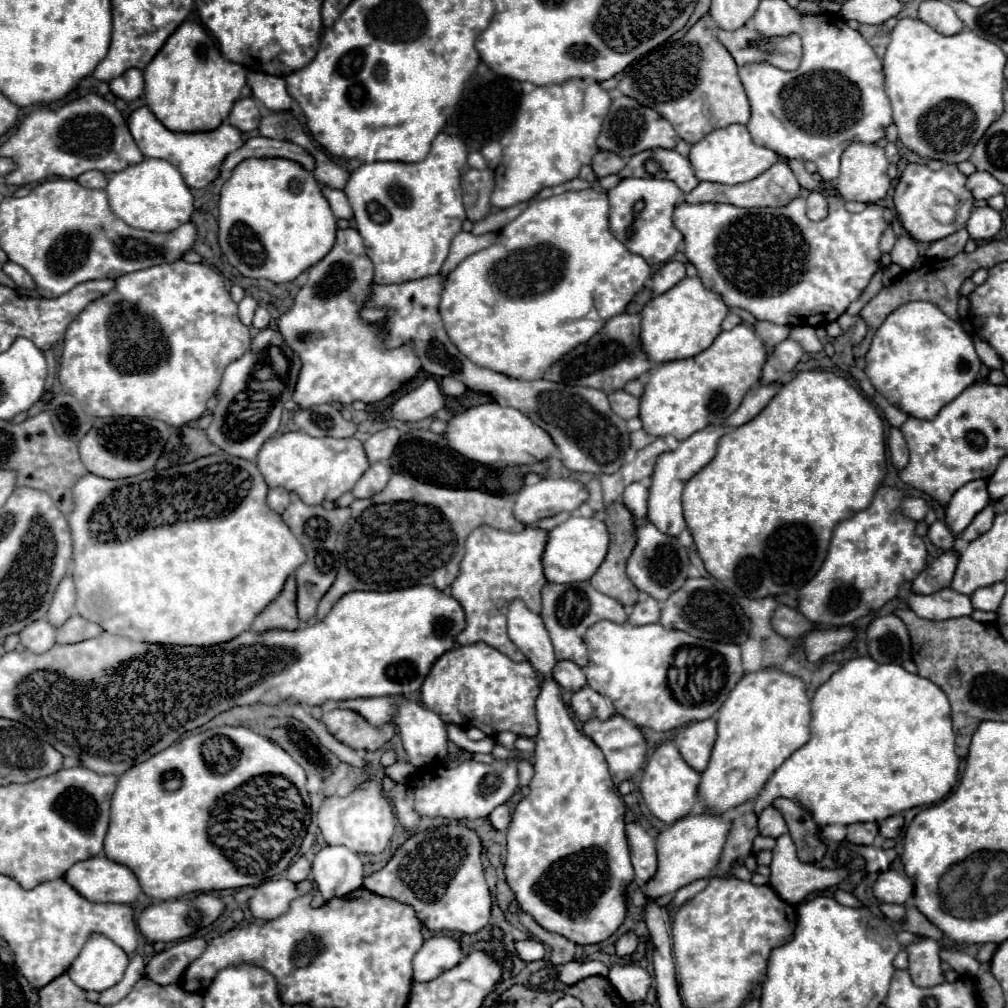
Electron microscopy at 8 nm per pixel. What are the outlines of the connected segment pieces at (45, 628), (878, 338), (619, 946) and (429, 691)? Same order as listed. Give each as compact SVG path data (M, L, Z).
M40 619L20 631L20 641L32 653L46 653L56 643L54 635L56 635L56 627L50 621Z
M912 301L892 311L876 329L864 359L864 373L876 391L916 419L936 417L944 405L976 381L982 367L972 337L962 325L926 301Z
M628 931L628 933L624 933L624 935L616 941L616 955L618 955L618 957L632 955L634 949L636 949L636 945L638 945L638 935L632 933L632 931Z
M486 643L462 645L446 651L434 663L420 687L420 699L426 709L438 713L442 721L454 725L472 725L488 737L500 731L534 737L538 733L536 697L540 695L540 679L528 661L514 663L498 649Z

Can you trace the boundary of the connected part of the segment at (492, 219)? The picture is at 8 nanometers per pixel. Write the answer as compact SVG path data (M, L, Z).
M520 203L520 205L514 205L514 207L508 207L508 209L502 209L498 213L490 213L488 217L480 219L474 223L474 235L480 235L480 233L488 233L488 231L500 231L504 225L508 225L508 221L516 219L524 209L526 209L528 203Z

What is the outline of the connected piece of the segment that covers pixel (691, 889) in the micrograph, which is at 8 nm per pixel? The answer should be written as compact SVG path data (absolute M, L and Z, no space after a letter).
M698 879L698 881L690 883L690 885L680 887L680 889L676 891L676 895L670 897L670 907L674 907L674 905L684 905L688 899L692 899L696 893L700 893L700 891L708 885L708 881L710 881L710 879Z

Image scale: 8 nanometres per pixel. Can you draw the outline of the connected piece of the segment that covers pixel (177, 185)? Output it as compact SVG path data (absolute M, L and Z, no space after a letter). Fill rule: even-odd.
M146 157L136 165L128 165L124 171L112 173L106 185L106 193L110 209L116 213L116 217L144 231L172 231L190 221L194 213L194 197L190 189L184 185L180 171L164 159Z

